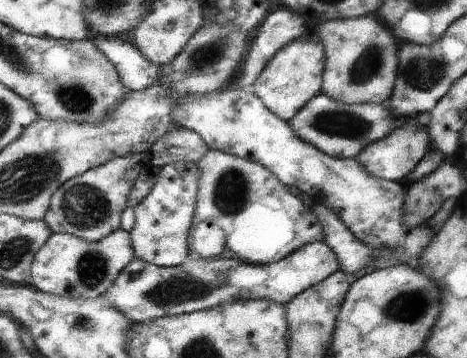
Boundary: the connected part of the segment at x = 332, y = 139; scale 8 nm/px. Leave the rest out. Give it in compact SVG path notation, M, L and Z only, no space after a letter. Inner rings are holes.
M321 92L292 117L289 125L296 137L320 152L340 159L357 159L370 143L388 137L394 129L403 126L406 120L405 117L394 115L386 103L344 104Z

